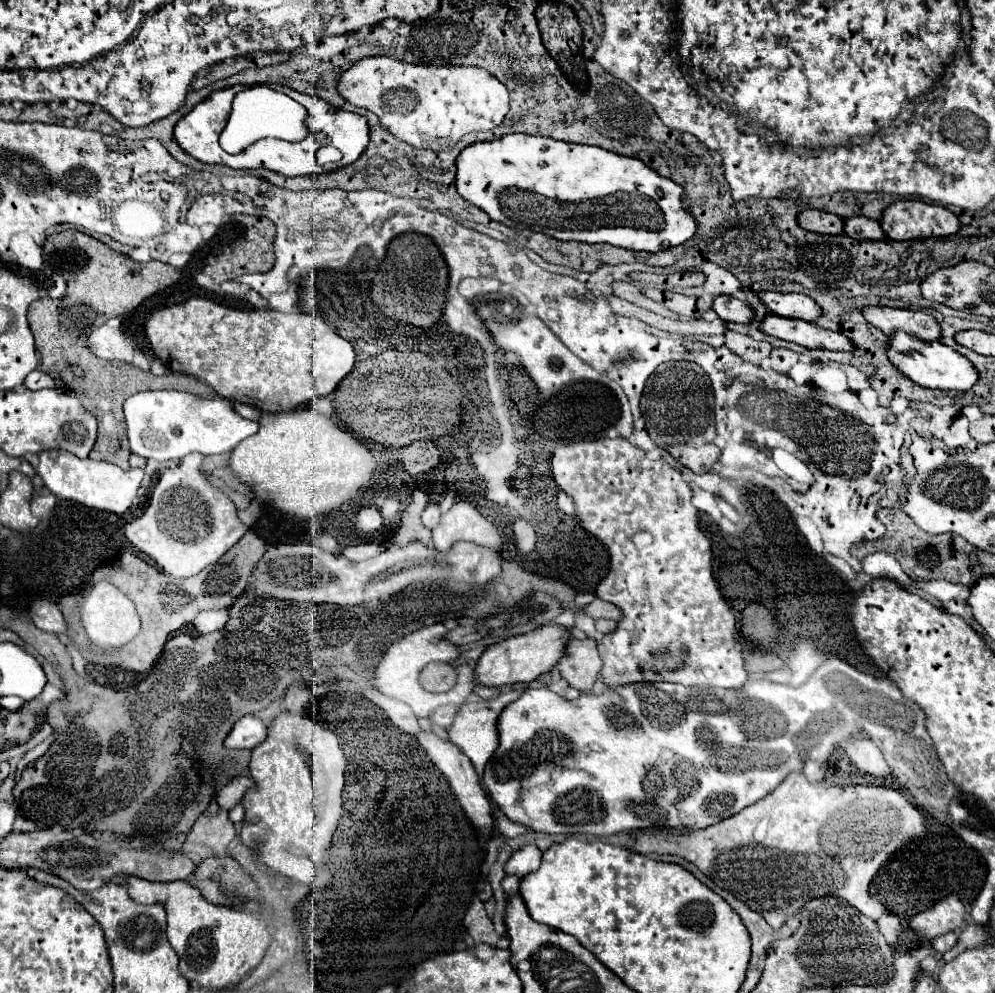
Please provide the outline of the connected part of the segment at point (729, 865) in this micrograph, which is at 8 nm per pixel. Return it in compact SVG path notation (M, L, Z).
M790 773L770 795L712 827L678 835L640 833L634 837L634 845L630 849L642 855L670 853L688 859L718 883L718 887L748 903L748 907L760 913L770 927L778 929L788 915L798 913L806 903L806 893L838 895L867 917L878 920L885 913L884 905L874 898L875 906L867 906L872 905L867 902L872 900L870 885L878 869L882 865L890 865L890 857L900 851L900 847L914 843L914 839L924 835L924 815L898 789L884 785L830 787L828 783L810 783L802 773Z

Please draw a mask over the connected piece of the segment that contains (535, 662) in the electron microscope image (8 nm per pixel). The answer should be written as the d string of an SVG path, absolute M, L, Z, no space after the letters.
M544 625L544 627L538 627L530 633L498 641L498 643L490 645L476 661L474 683L486 685L486 687L530 683L536 677L540 677L542 673L550 671L550 667L556 665L556 661L564 655L566 639L570 639L570 633L566 629L562 629L558 625Z

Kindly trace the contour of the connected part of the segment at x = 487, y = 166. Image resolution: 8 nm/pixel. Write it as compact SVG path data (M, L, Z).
M510 133L494 141L478 141L468 145L456 159L456 187L460 197L488 213L490 219L514 229L532 229L560 241L610 243L632 251L662 251L682 245L696 233L696 221L682 209L682 187L656 175L640 159L622 157L592 145L576 145L536 137L526 133Z

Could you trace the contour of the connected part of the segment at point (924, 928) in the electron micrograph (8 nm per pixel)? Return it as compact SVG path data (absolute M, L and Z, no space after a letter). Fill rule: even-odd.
M950 895L942 901L938 901L928 911L918 913L910 921L910 927L916 929L916 933L920 937L932 939L932 937L948 933L948 931L958 931L964 925L964 915L966 915L966 909L960 903L960 899L956 895Z

